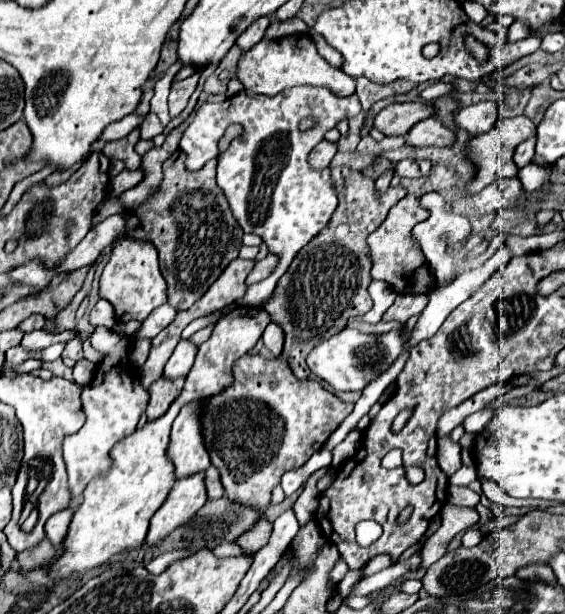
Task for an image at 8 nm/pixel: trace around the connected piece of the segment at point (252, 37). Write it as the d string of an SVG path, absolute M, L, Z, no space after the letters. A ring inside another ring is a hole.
M260 16L256 18L236 40L236 44L242 48L242 50L250 50L250 46L254 46L256 42L260 42L264 38L264 32L270 24L270 18L268 16Z

